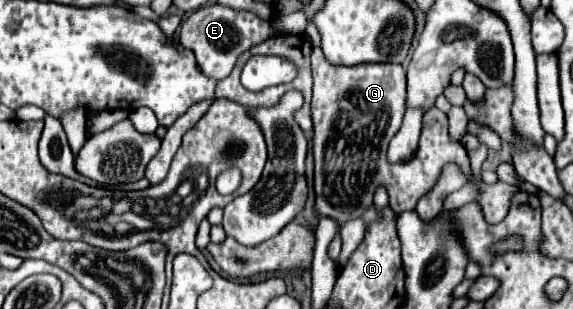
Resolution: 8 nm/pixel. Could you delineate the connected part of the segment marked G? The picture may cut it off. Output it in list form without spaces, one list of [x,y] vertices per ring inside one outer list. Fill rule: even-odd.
[[[308,39],[308,41],[312,41],[312,55],[310,55],[310,59],[312,59],[312,77],[314,77],[314,97],[312,97],[312,123],[314,123],[312,155],[314,155],[314,193],[316,193],[314,211],[316,211],[318,217],[330,217],[330,219],[334,219],[336,225],[338,225],[336,235],[334,235],[332,243],[328,245],[328,255],[330,255],[332,259],[336,259],[336,257],[340,255],[340,243],[342,243],[342,241],[340,241],[340,229],[342,229],[342,225],[344,225],[346,221],[350,221],[350,219],[356,219],[356,217],[362,217],[362,215],[364,215],[364,209],[368,209],[368,207],[374,203],[374,193],[376,193],[378,187],[384,187],[384,189],[388,191],[388,195],[390,195],[390,207],[392,207],[392,211],[398,215],[398,213],[402,213],[402,211],[412,211],[412,209],[416,207],[418,199],[424,197],[428,191],[432,191],[432,187],[436,185],[436,181],[438,181],[438,177],[440,177],[440,173],[442,173],[442,167],[444,167],[446,163],[456,163],[456,165],[460,167],[460,171],[462,171],[468,179],[472,179],[472,171],[470,171],[470,161],[468,161],[466,149],[464,149],[460,143],[450,141],[450,137],[446,135],[446,133],[448,133],[448,119],[446,119],[446,115],[444,115],[442,111],[438,111],[436,107],[428,109],[428,113],[426,113],[426,121],[424,121],[424,145],[422,145],[422,151],[420,151],[420,159],[412,159],[412,161],[396,163],[396,165],[388,163],[388,159],[386,159],[388,143],[390,143],[392,135],[400,129],[400,121],[402,121],[404,111],[406,111],[406,73],[404,73],[404,67],[402,67],[402,65],[394,65],[394,63],[364,63],[364,65],[354,65],[354,67],[332,67],[330,63],[326,63],[326,59],[324,59],[324,55],[322,55],[322,51],[320,51],[320,45],[314,43],[316,39]]]

